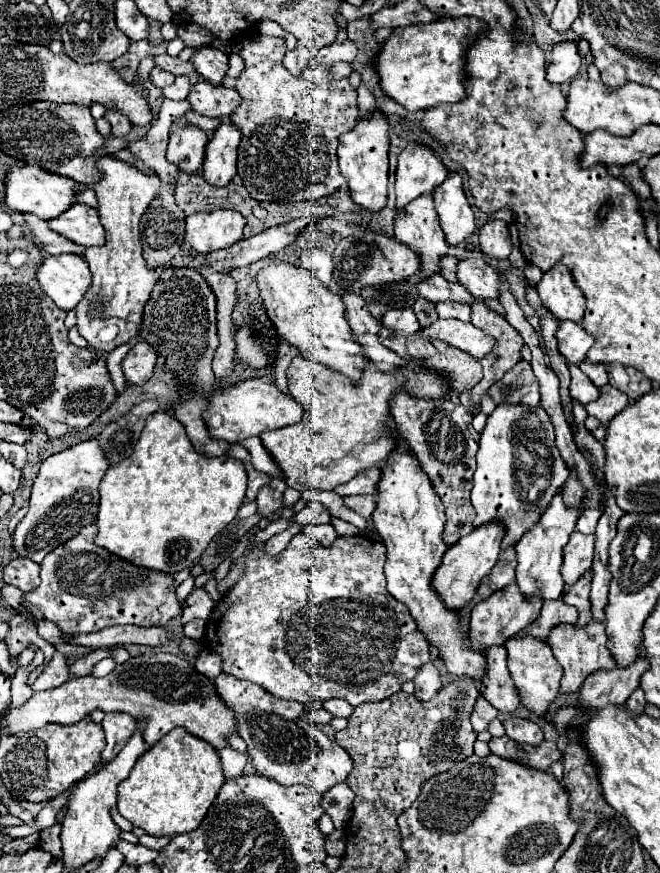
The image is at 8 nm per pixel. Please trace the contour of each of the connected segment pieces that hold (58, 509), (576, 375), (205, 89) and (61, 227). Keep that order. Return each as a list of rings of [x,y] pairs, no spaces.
[[[97,440],[81,442],[59,454],[49,456],[39,470],[29,498],[29,512],[13,532],[13,556],[31,558],[41,562],[51,550],[73,538],[83,526],[95,522],[99,508],[99,482],[103,480],[109,464]]]
[[[573,364],[569,366],[569,372],[571,372],[571,386],[569,386],[569,394],[575,402],[587,406],[589,402],[597,400],[599,398],[599,388],[593,386],[593,382],[589,382],[589,378]]]
[[[207,80],[197,82],[189,92],[187,100],[191,102],[195,112],[209,118],[227,118],[241,104],[241,96],[237,94],[237,90],[229,90],[225,86],[213,86]]]
[[[73,204],[65,214],[47,222],[49,228],[83,246],[103,246],[105,230],[99,222],[95,208],[85,204]]]

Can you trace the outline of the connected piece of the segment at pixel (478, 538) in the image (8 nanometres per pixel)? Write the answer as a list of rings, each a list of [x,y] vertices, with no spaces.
[[[491,522],[487,526],[475,528],[469,536],[461,538],[457,544],[447,548],[447,552],[441,558],[441,566],[433,574],[433,588],[437,590],[439,598],[445,602],[445,608],[451,608],[453,612],[459,612],[465,604],[469,604],[475,598],[475,592],[477,592],[481,580],[497,564],[503,534],[505,534],[503,526],[499,526],[497,522]]]

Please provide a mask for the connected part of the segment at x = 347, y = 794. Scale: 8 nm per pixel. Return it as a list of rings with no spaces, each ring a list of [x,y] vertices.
[[[341,782],[339,786],[333,786],[333,790],[329,790],[322,797],[321,806],[331,816],[337,830],[343,830],[347,826],[351,818],[351,802],[353,802],[353,790],[345,782]]]

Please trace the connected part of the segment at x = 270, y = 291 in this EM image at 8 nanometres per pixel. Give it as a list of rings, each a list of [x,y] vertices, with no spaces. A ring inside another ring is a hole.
[[[269,264],[259,270],[257,286],[261,290],[261,298],[265,302],[267,314],[273,320],[277,334],[295,346],[303,358],[313,364],[323,364],[339,374],[351,378],[351,382],[359,382],[365,370],[365,354],[363,348],[353,338],[349,322],[345,320],[343,300],[321,286],[305,268],[297,268],[291,264]]]

